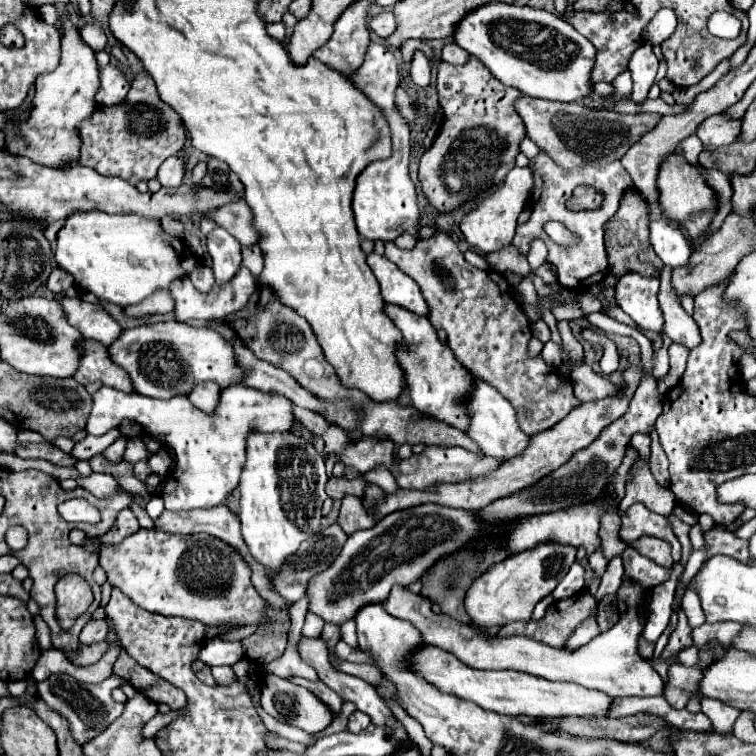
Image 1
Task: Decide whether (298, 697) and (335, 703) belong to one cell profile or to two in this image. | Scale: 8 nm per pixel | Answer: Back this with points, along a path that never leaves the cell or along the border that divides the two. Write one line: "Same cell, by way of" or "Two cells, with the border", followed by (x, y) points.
Two cells, with the border (289, 679), (293, 683), (311, 690), (324, 704), (327, 704), (327, 707), (331, 708), (331, 711), (336, 716)

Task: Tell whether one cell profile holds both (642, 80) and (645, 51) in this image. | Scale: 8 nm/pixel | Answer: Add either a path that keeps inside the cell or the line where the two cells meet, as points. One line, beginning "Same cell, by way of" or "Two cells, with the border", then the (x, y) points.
Same cell, by way of (638, 65)

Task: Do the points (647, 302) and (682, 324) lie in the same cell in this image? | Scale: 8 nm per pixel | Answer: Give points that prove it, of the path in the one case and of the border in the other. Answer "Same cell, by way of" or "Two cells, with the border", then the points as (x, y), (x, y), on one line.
Two cells, with the border (658, 279), (660, 282), (660, 289), (657, 297), (665, 320), (665, 328), (663, 329), (663, 333)

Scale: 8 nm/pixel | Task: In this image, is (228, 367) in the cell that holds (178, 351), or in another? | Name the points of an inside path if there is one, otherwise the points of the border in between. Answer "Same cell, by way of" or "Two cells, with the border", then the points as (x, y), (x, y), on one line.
Same cell, by way of (208, 351)

